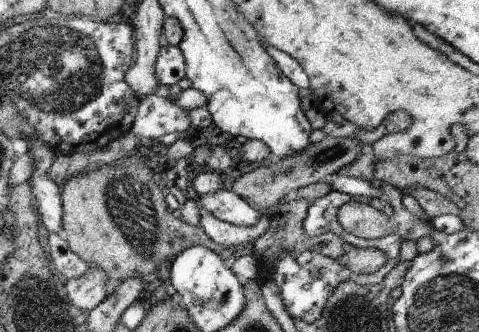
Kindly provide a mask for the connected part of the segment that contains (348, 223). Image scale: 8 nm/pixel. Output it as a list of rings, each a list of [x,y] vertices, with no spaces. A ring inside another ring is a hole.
[[[356,201],[344,203],[338,213],[340,225],[356,238],[379,238],[395,234],[400,235],[403,240],[417,242],[424,236],[431,236],[438,227],[432,226],[425,221],[420,221],[402,206],[395,208],[392,215],[384,215],[378,209],[370,207],[368,203]]]

